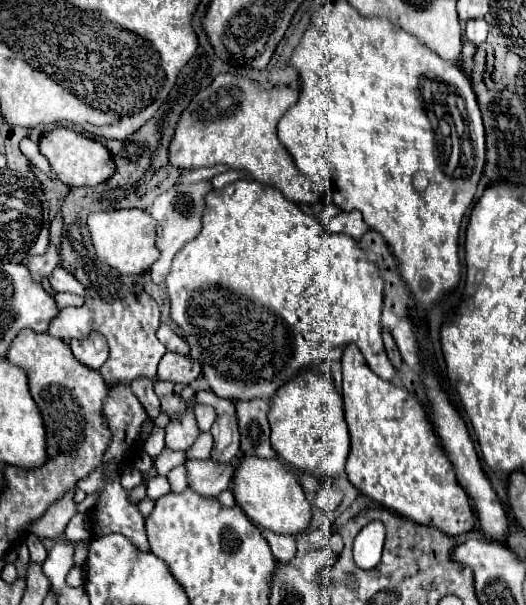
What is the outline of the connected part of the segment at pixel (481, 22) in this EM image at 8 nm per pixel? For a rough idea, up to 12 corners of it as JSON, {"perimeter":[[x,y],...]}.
{"perimeter":[[485,19],[467,21],[467,41],[479,47],[487,39]]}

